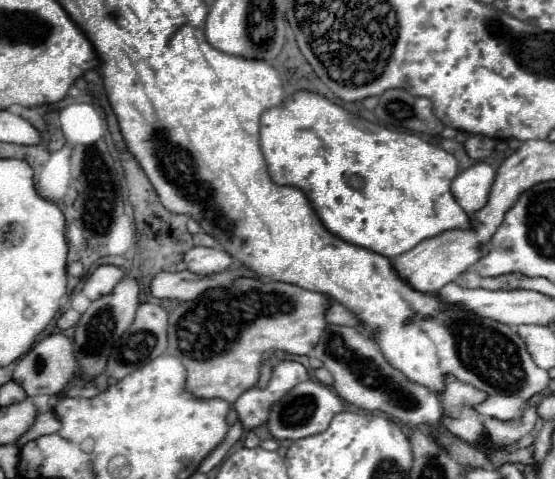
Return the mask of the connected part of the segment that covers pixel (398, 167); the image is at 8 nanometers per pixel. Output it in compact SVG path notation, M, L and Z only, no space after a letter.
M298 90L280 106L266 110L260 118L260 148L270 178L280 186L296 186L302 190L322 224L334 236L382 256L394 258L412 250L424 238L432 238L444 230L470 226L470 216L450 194L450 182L458 174L458 162L450 152L416 134L396 132L350 114L320 94Z

